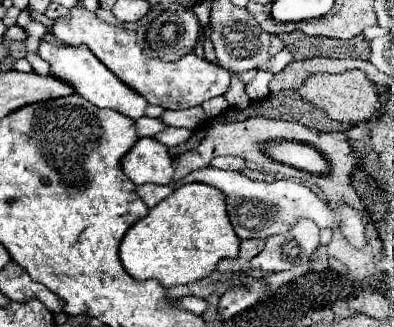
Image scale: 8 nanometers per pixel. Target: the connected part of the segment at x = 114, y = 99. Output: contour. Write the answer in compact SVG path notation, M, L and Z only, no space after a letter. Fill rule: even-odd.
M47 39L39 41L39 55L51 63L51 75L61 77L63 81L69 81L75 87L75 93L91 101L95 107L107 107L113 111L123 113L129 119L141 119L145 117L147 99L143 99L135 89L131 89L127 83L123 83L115 73L111 73L85 45L55 45Z

